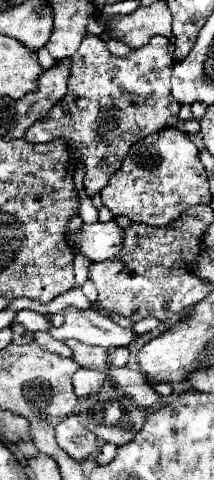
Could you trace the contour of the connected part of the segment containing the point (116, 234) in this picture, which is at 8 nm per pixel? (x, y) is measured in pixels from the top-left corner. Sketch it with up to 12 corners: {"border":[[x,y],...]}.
{"border":[[114,219],[84,225],[76,251],[94,263],[116,257],[124,229]]}

